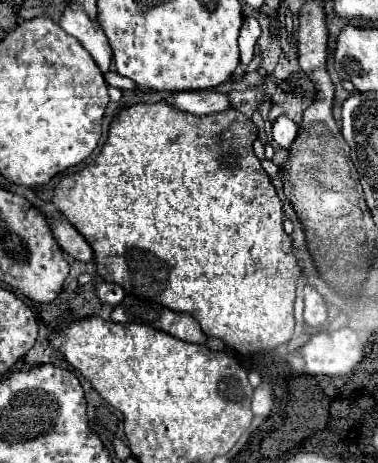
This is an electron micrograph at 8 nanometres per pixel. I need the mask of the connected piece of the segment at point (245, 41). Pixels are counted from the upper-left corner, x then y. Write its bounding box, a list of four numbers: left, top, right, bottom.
[231,17,261,83]

